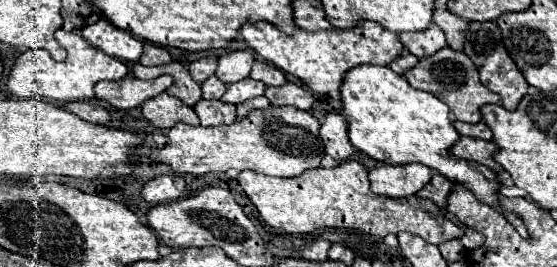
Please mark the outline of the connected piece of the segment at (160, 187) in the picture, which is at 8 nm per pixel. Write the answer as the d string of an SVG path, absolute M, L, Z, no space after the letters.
M163 175L163 177L155 177L149 183L145 183L145 187L141 189L141 197L151 205L161 205L161 203L179 199L183 189L185 189L183 177Z

